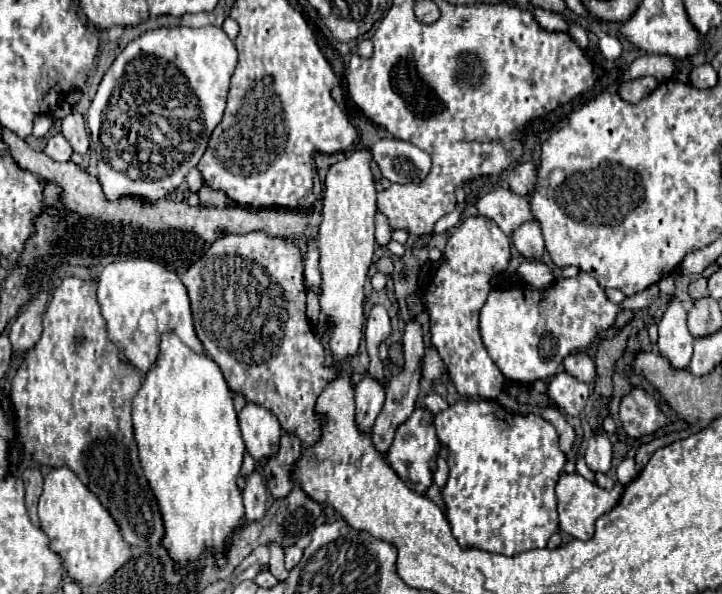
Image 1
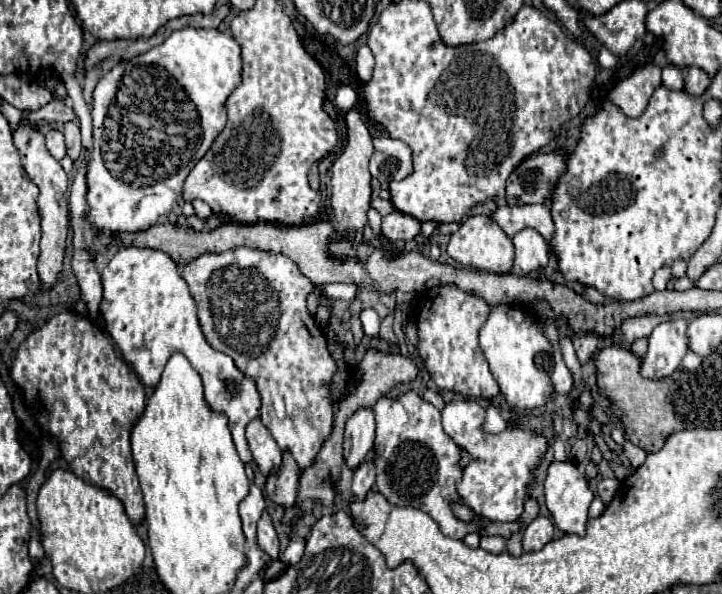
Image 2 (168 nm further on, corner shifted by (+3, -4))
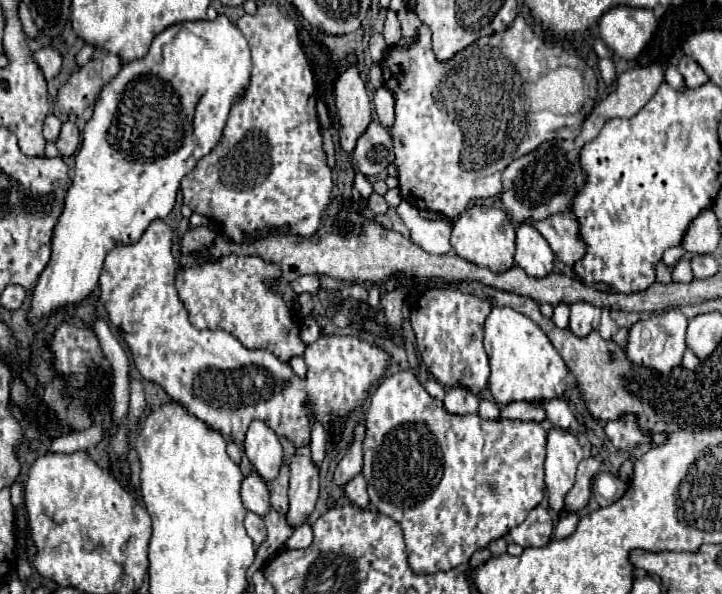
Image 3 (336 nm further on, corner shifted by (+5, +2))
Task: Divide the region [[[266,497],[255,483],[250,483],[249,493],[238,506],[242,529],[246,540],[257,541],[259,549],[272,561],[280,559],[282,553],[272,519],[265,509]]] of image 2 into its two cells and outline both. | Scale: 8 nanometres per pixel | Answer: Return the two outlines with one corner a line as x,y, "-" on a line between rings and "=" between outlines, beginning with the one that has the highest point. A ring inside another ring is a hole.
251,482
249,493
246,494
246,498
238,506
243,533
249,542
256,540
257,523
259,523
263,513
266,512
265,503
266,497
264,491
=
264,512
259,523
257,523
256,541
259,549
272,561
280,559
282,553
277,532
273,527
272,519
269,513

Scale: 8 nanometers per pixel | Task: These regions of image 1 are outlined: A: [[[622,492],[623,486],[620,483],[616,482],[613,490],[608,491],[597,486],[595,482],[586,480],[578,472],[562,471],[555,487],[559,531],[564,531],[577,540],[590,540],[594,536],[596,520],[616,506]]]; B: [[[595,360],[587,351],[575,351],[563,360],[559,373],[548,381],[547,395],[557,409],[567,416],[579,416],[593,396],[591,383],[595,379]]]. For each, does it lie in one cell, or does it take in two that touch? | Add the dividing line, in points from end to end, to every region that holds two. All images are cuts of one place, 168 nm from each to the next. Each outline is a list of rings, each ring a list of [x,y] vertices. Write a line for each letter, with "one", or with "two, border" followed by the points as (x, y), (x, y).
A: one
B: two, border (561, 370), (567, 371), (590, 385)

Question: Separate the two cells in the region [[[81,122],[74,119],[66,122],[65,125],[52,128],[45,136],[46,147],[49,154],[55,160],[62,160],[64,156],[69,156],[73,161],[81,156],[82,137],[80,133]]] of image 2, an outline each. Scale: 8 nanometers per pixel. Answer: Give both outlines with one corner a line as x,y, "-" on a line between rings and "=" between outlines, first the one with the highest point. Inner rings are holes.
74,119
70,122
66,122
65,125
60,126
62,134
64,136
66,146
66,156
72,158
73,161
81,156
82,150
82,137
80,133
81,122
=
52,128
44,138
46,138
46,147
47,150
49,150
49,154
51,154
55,160
62,160
64,156
66,156
66,146
61,128

